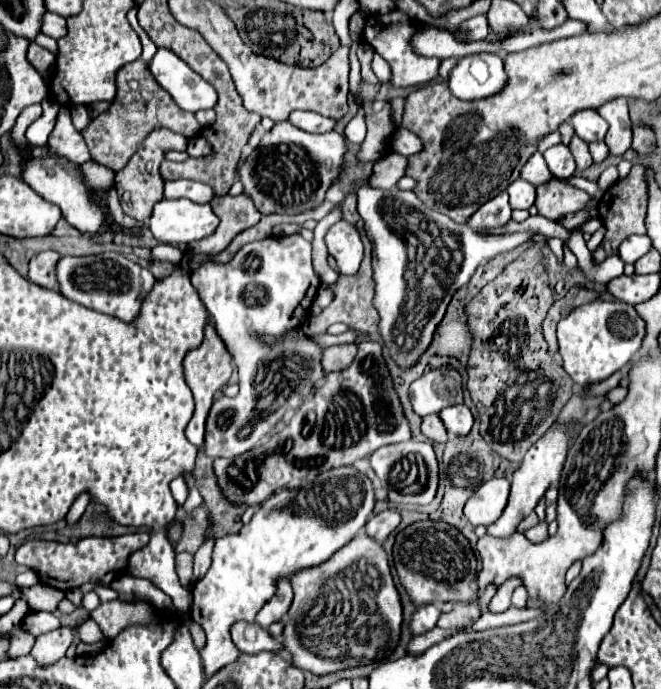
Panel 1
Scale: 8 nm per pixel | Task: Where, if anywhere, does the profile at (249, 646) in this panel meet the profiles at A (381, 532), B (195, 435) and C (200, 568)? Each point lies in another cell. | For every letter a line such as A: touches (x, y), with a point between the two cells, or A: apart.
A: apart
B: apart
C: apart

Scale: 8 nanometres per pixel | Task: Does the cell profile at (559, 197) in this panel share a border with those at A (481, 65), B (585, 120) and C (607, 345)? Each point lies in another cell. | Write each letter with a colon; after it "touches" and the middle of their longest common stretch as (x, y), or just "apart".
A: apart
B: apart
C: apart

